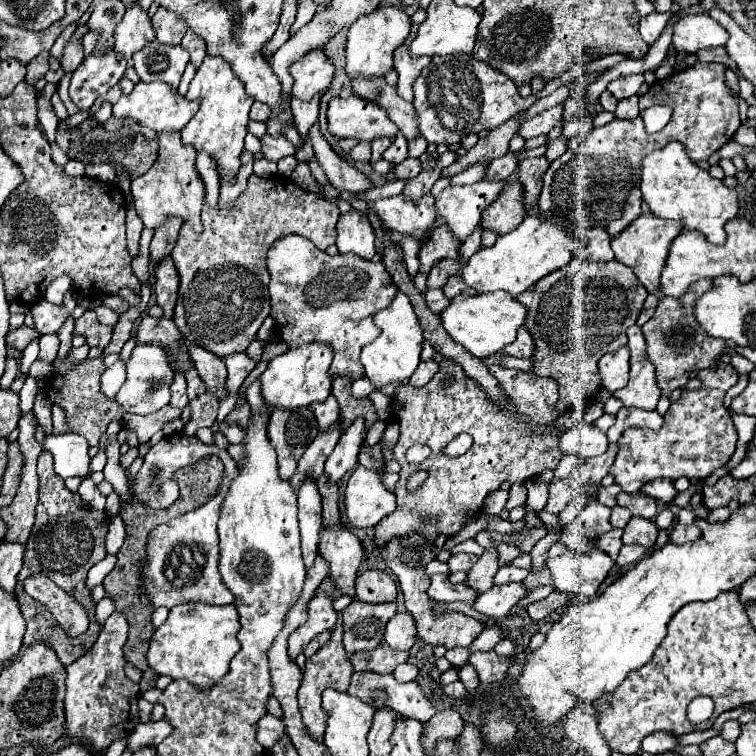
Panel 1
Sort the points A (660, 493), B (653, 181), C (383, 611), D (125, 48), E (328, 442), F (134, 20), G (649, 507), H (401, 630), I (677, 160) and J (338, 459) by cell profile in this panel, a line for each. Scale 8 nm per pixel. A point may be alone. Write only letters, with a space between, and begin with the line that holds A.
A
B I
C
D F
E
G
H
J

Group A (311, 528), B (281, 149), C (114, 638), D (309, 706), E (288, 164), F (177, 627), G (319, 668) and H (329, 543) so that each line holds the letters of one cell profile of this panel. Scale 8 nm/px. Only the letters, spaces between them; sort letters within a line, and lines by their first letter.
A
B
C
D G
E
F
H

